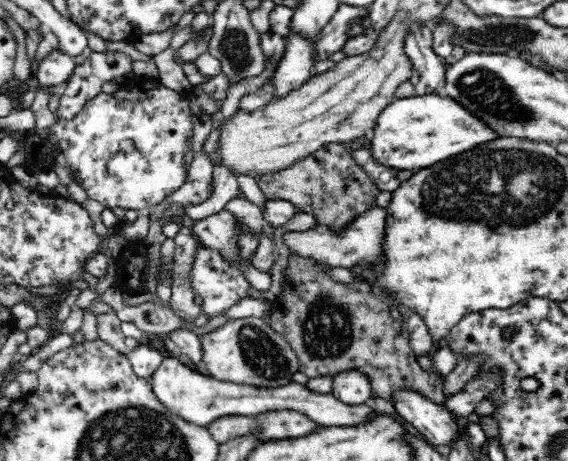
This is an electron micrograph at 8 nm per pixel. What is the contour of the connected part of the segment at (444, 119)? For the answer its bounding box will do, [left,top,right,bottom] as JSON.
[366,93,496,171]

